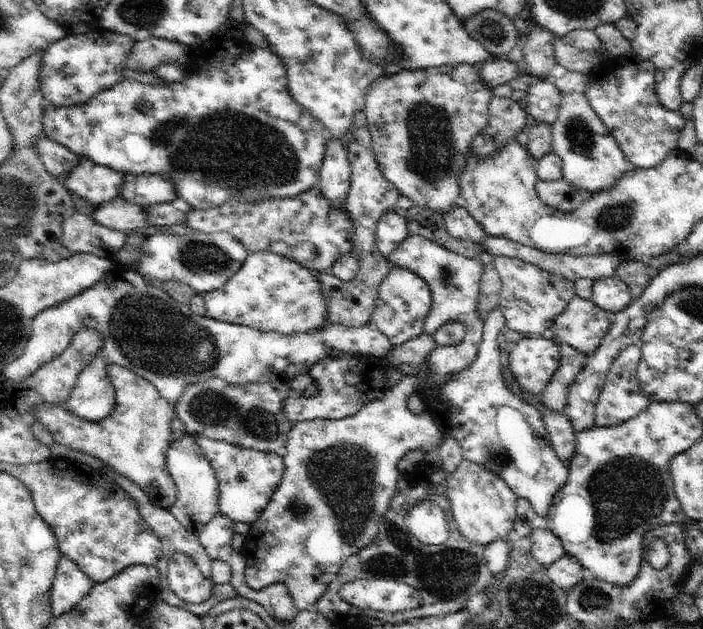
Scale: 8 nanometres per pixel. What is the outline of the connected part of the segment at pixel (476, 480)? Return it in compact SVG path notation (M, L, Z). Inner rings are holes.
M462 459L452 474L446 476L446 496L458 532L472 544L486 546L494 540L513 537L513 524L519 497L494 472L488 468Z

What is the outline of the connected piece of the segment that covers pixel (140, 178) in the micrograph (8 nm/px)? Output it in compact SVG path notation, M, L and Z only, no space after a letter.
M125 174L124 186L120 191L124 200L143 206L144 208L152 205L171 203L178 198L176 186L172 178L164 178L160 174Z

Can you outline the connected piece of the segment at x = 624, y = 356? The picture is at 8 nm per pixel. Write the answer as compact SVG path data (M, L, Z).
M640 345L626 347L626 350L623 350L614 360L614 364L610 366L596 403L596 427L616 427L626 420L638 416L650 404L651 400L646 394L642 394L640 380L638 380L638 365L641 354Z

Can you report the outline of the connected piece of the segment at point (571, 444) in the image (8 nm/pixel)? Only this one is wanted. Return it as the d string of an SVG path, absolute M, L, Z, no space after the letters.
M546 408L540 411L556 456L565 465L570 464L570 460L576 458L576 432L571 420L566 413L560 414Z

